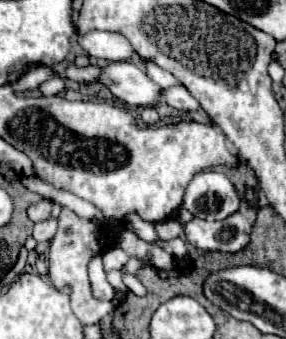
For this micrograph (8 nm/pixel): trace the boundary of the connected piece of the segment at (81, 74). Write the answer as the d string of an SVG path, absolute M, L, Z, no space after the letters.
M69 66L65 70L65 76L73 82L87 82L87 84L93 84L97 82L97 76L99 76L99 66L87 66L87 68L77 68L77 66Z

